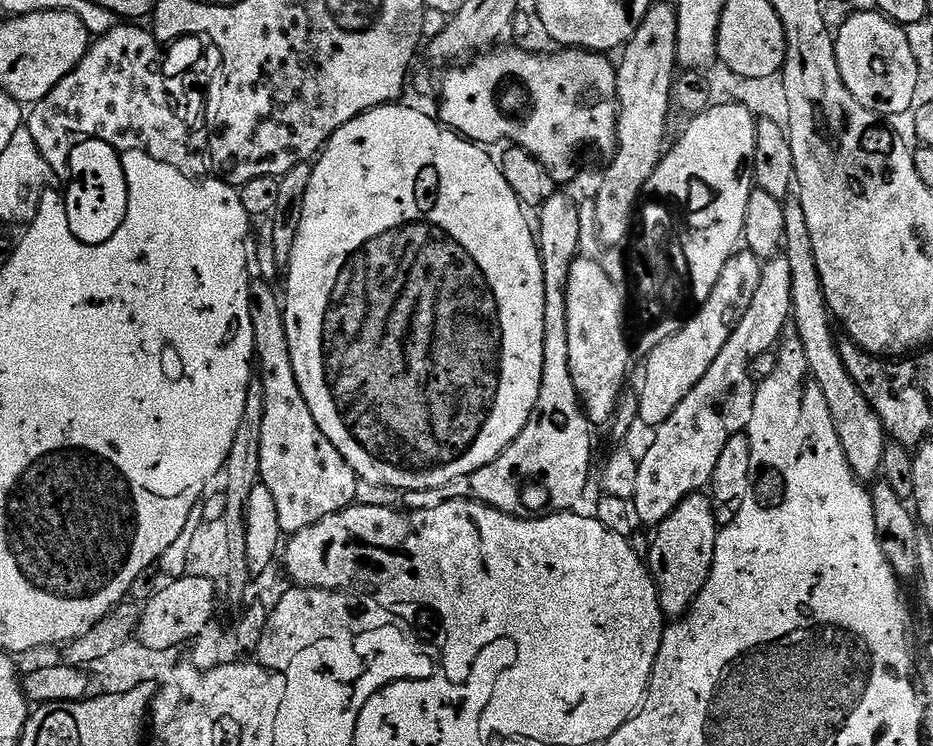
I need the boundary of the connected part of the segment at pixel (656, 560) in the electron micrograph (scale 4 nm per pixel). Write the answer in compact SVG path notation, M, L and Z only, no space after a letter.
M707 495L688 496L678 502L675 510L658 525L656 537L651 537L646 563L656 584L660 609L664 611L665 617L685 616L698 598L702 586L706 586L716 549L718 523L715 510L713 501Z

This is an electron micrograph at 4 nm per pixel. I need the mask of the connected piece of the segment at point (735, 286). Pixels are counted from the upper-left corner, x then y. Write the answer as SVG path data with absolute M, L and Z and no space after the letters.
M737 251L726 262L722 278L718 278L718 286L714 286L704 304L699 305L694 314L681 323L680 329L643 361L644 387L638 390L641 425L649 424L652 430L659 428L666 418L670 418L670 414L674 414L682 398L698 386L702 374L710 370L710 362L722 354L722 346L726 346L730 334L739 326L741 311L748 305L749 293L758 287L761 267L762 261L753 252Z

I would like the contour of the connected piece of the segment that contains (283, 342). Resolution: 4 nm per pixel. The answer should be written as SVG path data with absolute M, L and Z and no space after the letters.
M263 278L251 279L248 286L255 359L264 391L260 479L270 490L270 498L274 498L281 533L295 534L322 522L330 514L353 507L358 477L346 458L338 454L334 442L322 434L318 422L314 422L314 414L310 414L310 406L306 406L306 398L302 398L288 349L282 300L272 287Z

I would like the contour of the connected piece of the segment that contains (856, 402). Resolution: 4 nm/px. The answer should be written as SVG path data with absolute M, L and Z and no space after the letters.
M793 188L784 196L781 201L783 206L783 228L784 228L784 255L790 264L792 282L792 310L790 315L791 323L796 323L795 339L800 340L804 351L805 362L811 379L816 380L815 387L826 398L826 406L830 408L830 418L834 422L834 430L838 430L838 442L840 449L844 451L846 462L850 470L861 482L872 482L881 475L882 454L886 443L886 433L878 418L876 411L869 406L867 398L860 393L855 382L850 378L848 371L844 368L844 363L840 358L838 342L832 338L832 328L828 325L830 313L828 303L824 297L824 288L821 286L820 275L817 272L817 264L814 262L813 247L810 246L810 234L806 229L806 216L802 214L801 192Z

